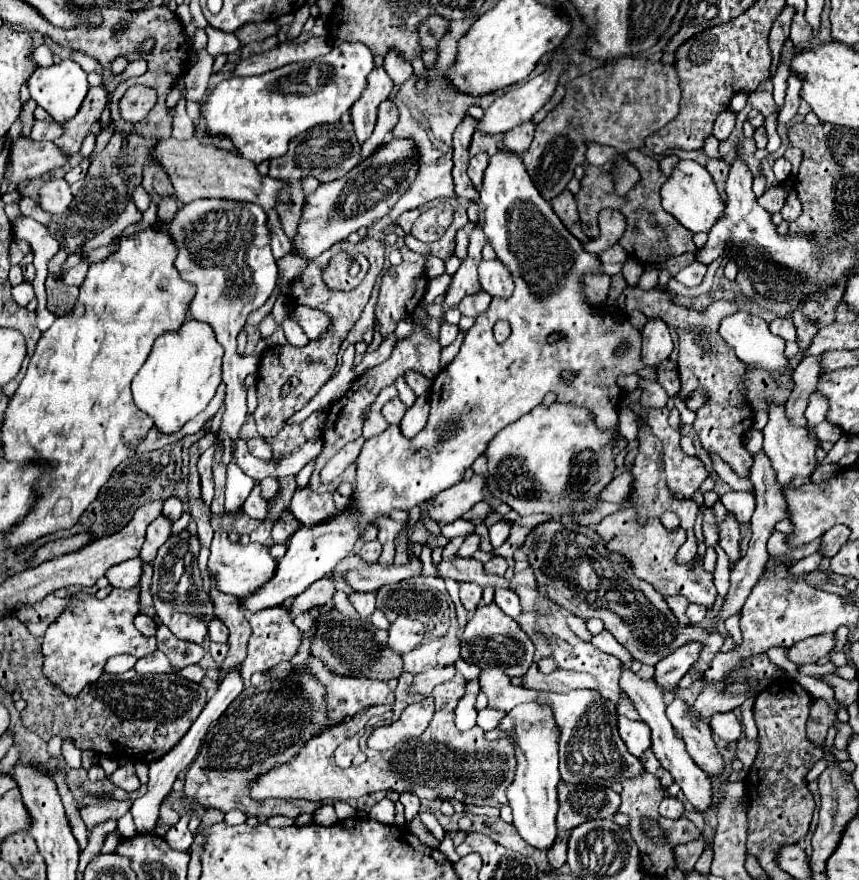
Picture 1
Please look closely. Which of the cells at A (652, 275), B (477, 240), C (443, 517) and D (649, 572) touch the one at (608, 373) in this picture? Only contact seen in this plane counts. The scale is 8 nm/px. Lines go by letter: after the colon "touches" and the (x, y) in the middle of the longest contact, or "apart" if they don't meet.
A: apart
B: touches (484, 231)
C: touches (441, 492)
D: apart

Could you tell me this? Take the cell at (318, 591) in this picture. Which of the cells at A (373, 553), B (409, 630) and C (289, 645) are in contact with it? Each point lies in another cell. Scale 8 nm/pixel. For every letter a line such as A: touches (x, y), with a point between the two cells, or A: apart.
A: apart
B: apart
C: touches (290, 611)

